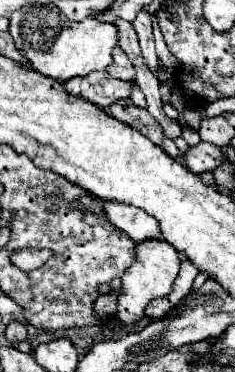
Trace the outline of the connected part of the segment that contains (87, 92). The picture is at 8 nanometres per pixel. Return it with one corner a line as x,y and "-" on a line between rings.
106,70
92,72
84,78
72,78
64,82
64,90
72,96
80,96
98,108
110,108
118,100
128,100
134,88
134,80
122,82
112,78

